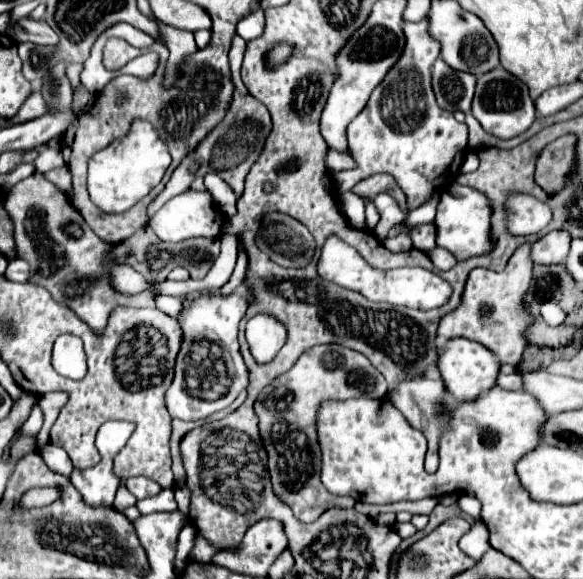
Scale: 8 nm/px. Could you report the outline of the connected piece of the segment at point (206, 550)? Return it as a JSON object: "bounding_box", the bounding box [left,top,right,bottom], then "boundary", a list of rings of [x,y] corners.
{"bounding_box":[191,535,217,561],"boundary":[[[201,535],[197,537],[197,541],[195,541],[195,547],[193,547],[193,551],[191,551],[191,559],[199,559],[199,561],[211,561],[211,557],[217,553],[217,549],[211,545],[211,543],[207,543],[207,539],[203,539]]]}

